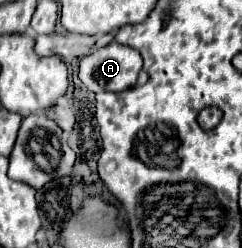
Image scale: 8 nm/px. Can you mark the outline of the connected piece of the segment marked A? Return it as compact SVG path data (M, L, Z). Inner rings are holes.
M110 42L104 48L92 50L80 62L80 80L92 92L126 90L134 86L142 70L142 56L130 46Z

